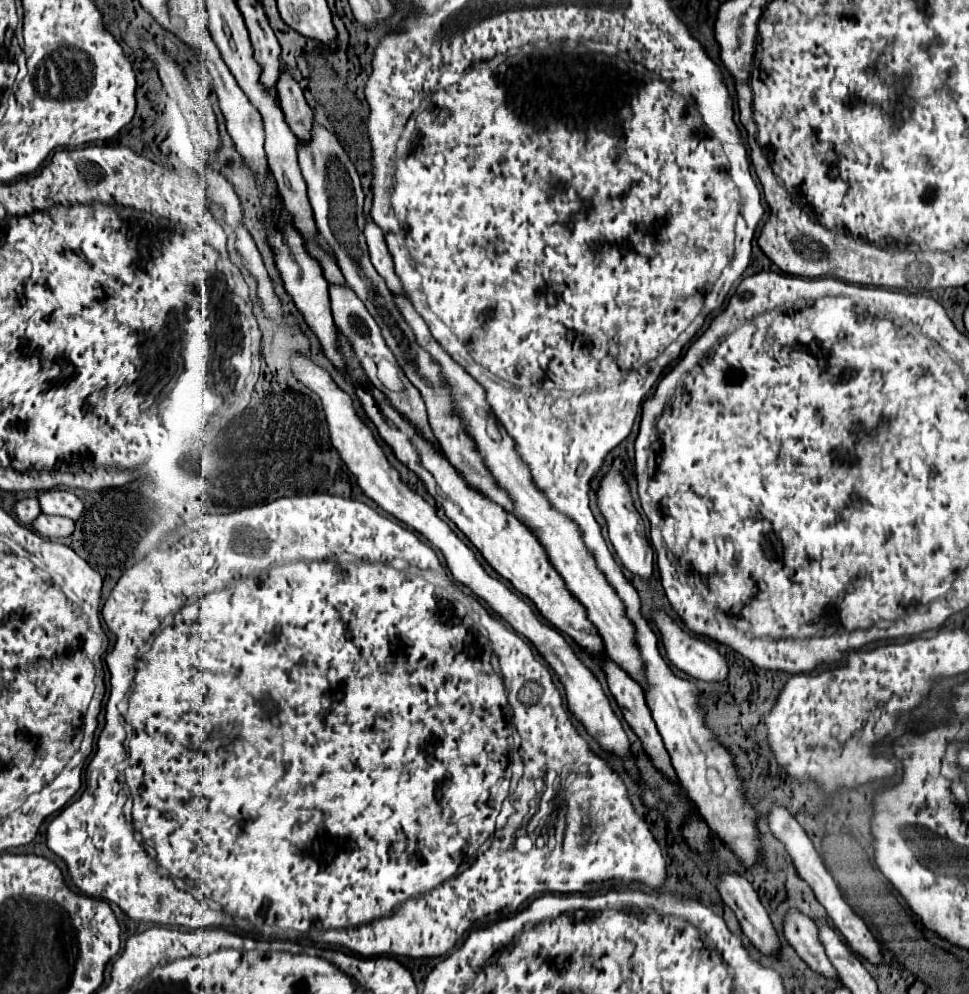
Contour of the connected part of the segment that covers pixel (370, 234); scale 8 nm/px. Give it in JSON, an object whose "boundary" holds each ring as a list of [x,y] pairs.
{"boundary":[[[367,221],[367,223],[365,223],[365,229],[363,229],[363,235],[365,235],[367,247],[369,247],[371,263],[373,263],[373,267],[377,269],[377,273],[385,279],[385,283],[387,283],[387,287],[389,287],[391,291],[399,291],[399,293],[403,295],[403,291],[401,291],[401,283],[399,283],[399,279],[397,279],[397,275],[395,275],[395,271],[393,271],[393,261],[391,261],[391,255],[389,255],[389,251],[387,251],[387,245],[385,245],[385,239],[383,239],[381,229],[379,229],[373,221]]]}

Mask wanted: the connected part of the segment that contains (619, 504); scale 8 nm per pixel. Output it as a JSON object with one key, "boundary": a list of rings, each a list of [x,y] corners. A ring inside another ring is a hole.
{"boundary":[[[611,471],[603,477],[601,487],[597,489],[597,499],[599,499],[599,509],[607,519],[607,527],[609,527],[609,539],[617,551],[617,557],[621,559],[623,567],[627,567],[633,575],[641,577],[645,583],[649,583],[649,577],[653,573],[653,547],[647,541],[645,535],[645,527],[641,521],[641,515],[637,513],[631,493],[627,489],[625,479],[621,477],[621,473]]]}

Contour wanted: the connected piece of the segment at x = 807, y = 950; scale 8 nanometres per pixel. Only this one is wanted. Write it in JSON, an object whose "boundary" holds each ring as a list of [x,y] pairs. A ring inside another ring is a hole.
{"boundary":[[[789,909],[783,917],[783,935],[813,971],[825,977],[837,977],[837,971],[833,971],[825,949],[817,939],[815,921],[811,917],[801,913],[799,909]]]}

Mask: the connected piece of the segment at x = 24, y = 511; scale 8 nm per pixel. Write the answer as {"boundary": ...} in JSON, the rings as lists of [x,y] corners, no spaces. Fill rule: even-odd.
{"boundary":[[[25,497],[25,499],[19,499],[15,503],[15,517],[23,523],[23,525],[31,525],[31,521],[41,513],[39,509],[39,503],[35,497]]]}

